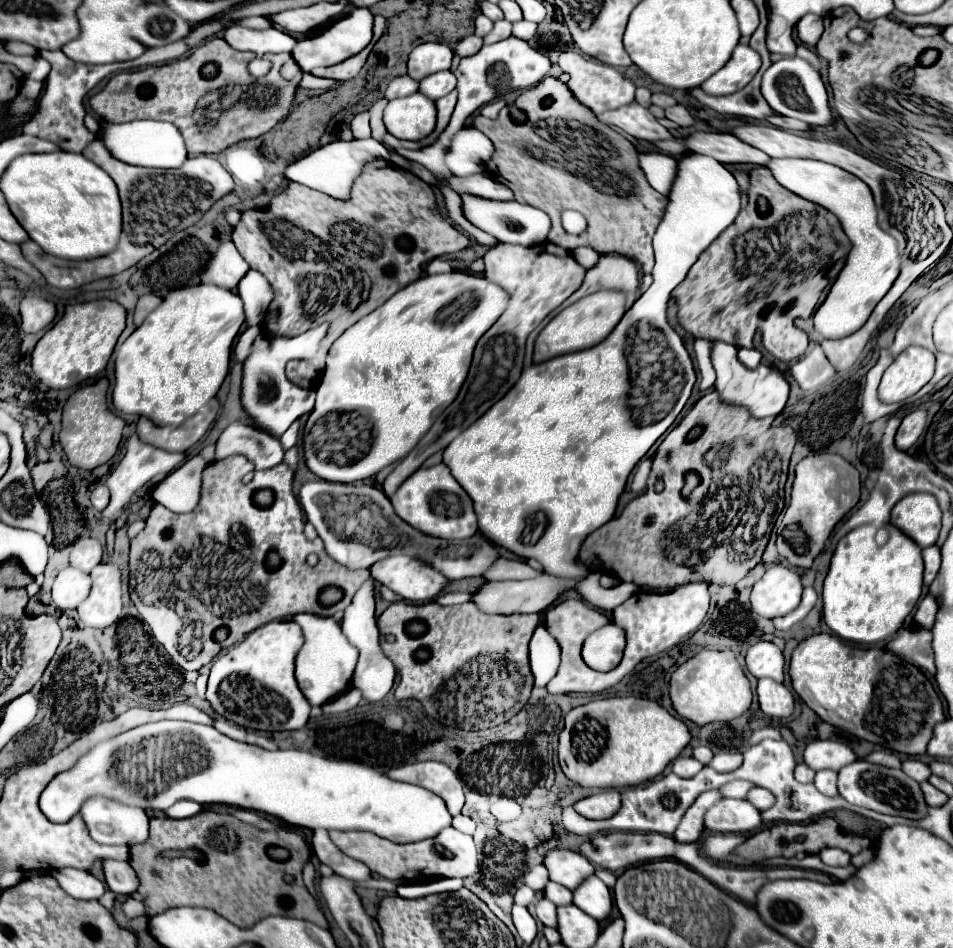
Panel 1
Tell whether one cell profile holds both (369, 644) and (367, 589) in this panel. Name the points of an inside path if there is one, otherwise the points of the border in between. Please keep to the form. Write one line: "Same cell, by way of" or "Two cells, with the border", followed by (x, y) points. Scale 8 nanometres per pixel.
Same cell, by way of (361, 617)

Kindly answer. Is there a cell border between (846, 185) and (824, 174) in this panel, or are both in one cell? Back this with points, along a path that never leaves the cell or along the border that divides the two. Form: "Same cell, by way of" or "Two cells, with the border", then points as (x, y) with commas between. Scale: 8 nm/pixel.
Same cell, by way of (835, 183)

